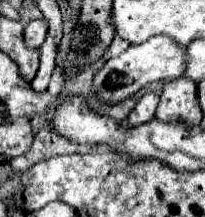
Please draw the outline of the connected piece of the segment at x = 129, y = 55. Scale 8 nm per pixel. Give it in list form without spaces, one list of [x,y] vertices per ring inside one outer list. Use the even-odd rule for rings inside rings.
[[[159,34],[155,38],[149,38],[147,42],[139,44],[139,46],[129,46],[123,54],[119,54],[117,58],[111,58],[95,76],[95,90],[97,96],[103,102],[115,104],[121,102],[129,96],[133,96],[139,88],[147,86],[149,82],[157,82],[157,80],[171,80],[171,78],[179,78],[183,76],[183,70],[187,66],[187,54],[185,48],[181,48],[177,42],[171,42],[171,38],[167,38],[165,34]]]

